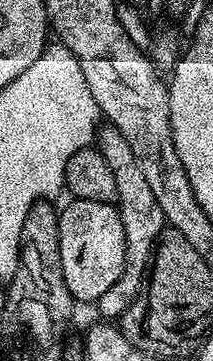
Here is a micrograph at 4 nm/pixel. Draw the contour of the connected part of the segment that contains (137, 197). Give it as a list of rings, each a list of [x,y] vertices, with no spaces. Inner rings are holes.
[[[109,125],[103,126],[96,136],[96,147],[102,152],[104,161],[108,161],[112,177],[116,177],[116,206],[120,213],[120,221],[124,225],[124,271],[120,273],[120,277],[116,277],[116,285],[109,287],[98,299],[96,310],[102,314],[99,316],[103,320],[118,321],[142,288],[150,266],[150,256],[154,253],[154,245],[158,241],[164,220],[160,213],[160,205],[156,205],[156,196],[152,194],[152,188],[144,178],[144,172],[140,170],[128,141],[120,137],[118,130]]]

